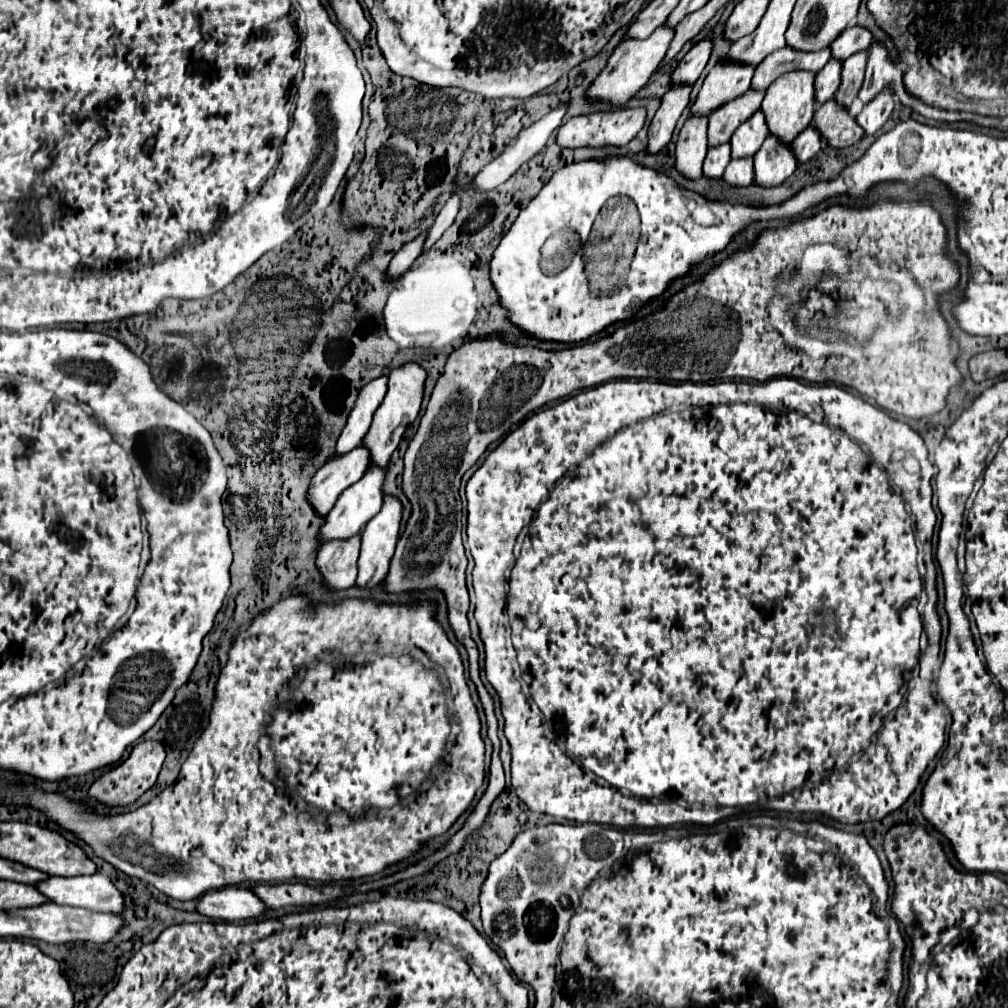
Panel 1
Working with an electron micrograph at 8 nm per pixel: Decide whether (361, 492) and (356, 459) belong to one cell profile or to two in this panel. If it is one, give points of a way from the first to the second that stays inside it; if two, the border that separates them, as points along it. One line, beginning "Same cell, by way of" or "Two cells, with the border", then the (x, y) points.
Two cells, with the border (324, 519), (334, 508), (338, 497), (349, 486), (356, 484), (368, 470), (368, 467)

